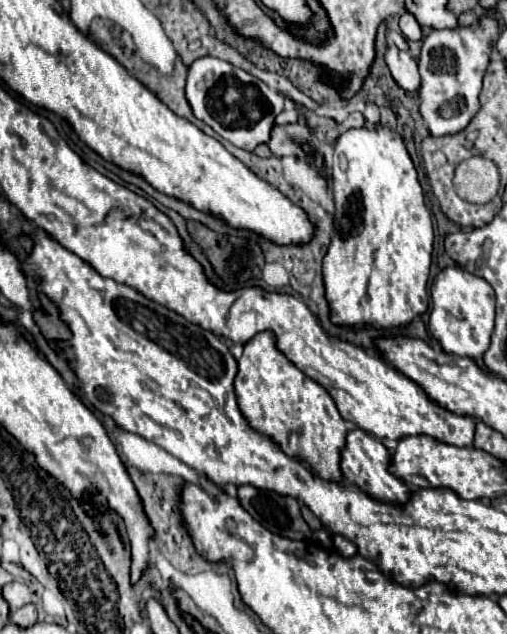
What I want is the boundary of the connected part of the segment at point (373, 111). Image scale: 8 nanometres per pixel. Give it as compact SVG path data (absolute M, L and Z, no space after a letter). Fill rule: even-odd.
M367 102L365 110L363 110L363 116L365 116L367 126L377 126L379 124L379 108L373 102Z

